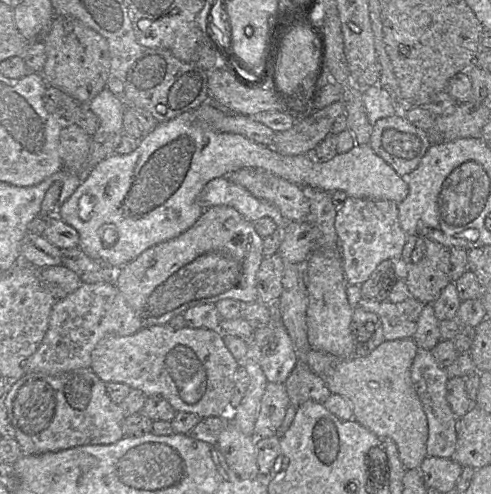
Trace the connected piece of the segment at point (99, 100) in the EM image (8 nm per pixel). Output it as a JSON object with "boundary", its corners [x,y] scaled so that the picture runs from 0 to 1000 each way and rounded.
{"boundary":[[[216,176],[179,209],[179,215],[204,243],[200,267],[253,271],[251,239],[257,217],[246,196]]]}

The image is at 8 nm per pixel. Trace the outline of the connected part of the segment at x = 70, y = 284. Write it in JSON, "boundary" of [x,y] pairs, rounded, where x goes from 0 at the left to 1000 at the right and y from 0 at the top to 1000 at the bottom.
{"boundary":[[[124,534],[81,543],[77,565],[90,587],[114,607],[132,603],[169,575],[153,551]]]}

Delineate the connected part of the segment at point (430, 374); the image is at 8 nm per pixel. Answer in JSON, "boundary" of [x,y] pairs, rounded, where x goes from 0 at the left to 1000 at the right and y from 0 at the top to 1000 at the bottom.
{"boundary":[[[851,704],[837,741],[837,769],[872,852],[870,923],[921,927],[931,903],[937,848],[921,832],[910,812],[908,791],[914,761],[908,745],[888,733],[878,709]]]}

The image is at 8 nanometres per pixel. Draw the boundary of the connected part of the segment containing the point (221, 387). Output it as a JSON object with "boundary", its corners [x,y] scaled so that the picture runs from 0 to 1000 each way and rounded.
{"boundary":[[[342,656],[293,662],[261,680],[222,678],[206,686],[185,717],[185,749],[212,775],[253,775],[299,804],[320,802],[342,812],[358,834],[399,838],[407,848],[448,844],[468,834],[468,810],[489,737],[456,694],[448,668],[387,664],[356,668]]]}

